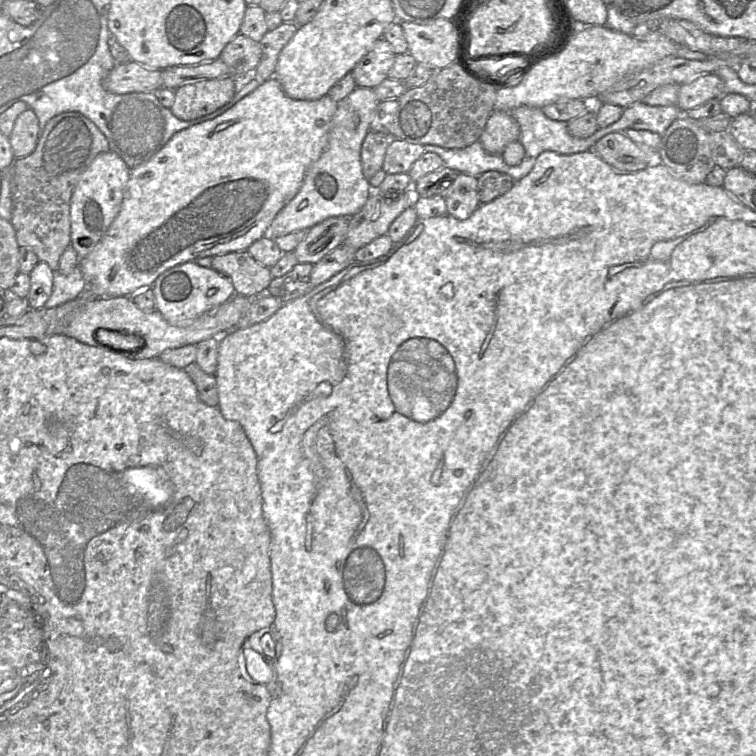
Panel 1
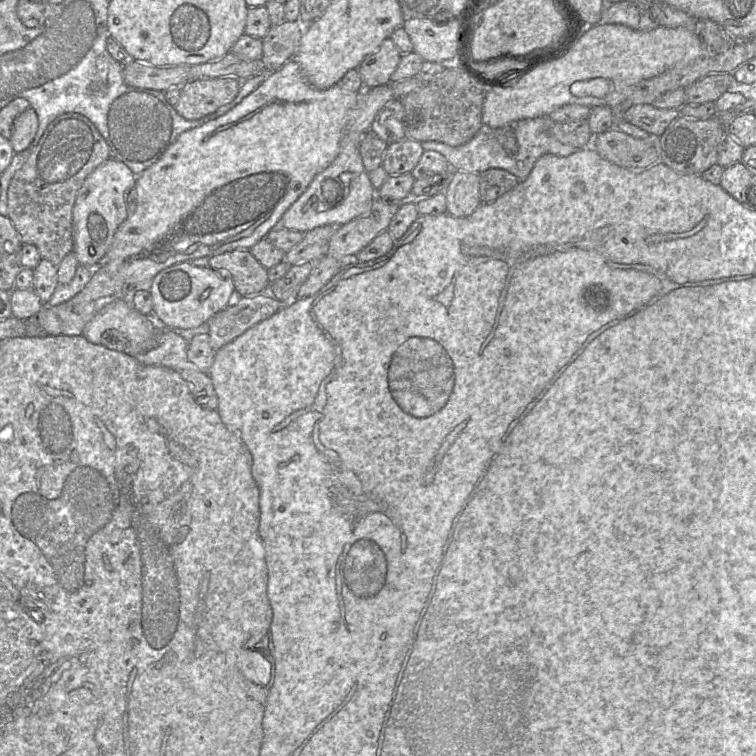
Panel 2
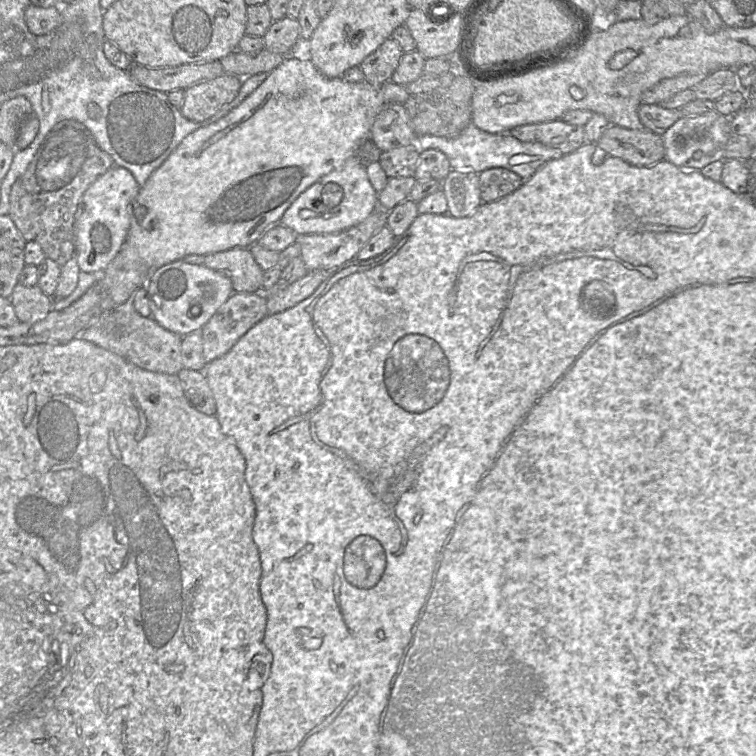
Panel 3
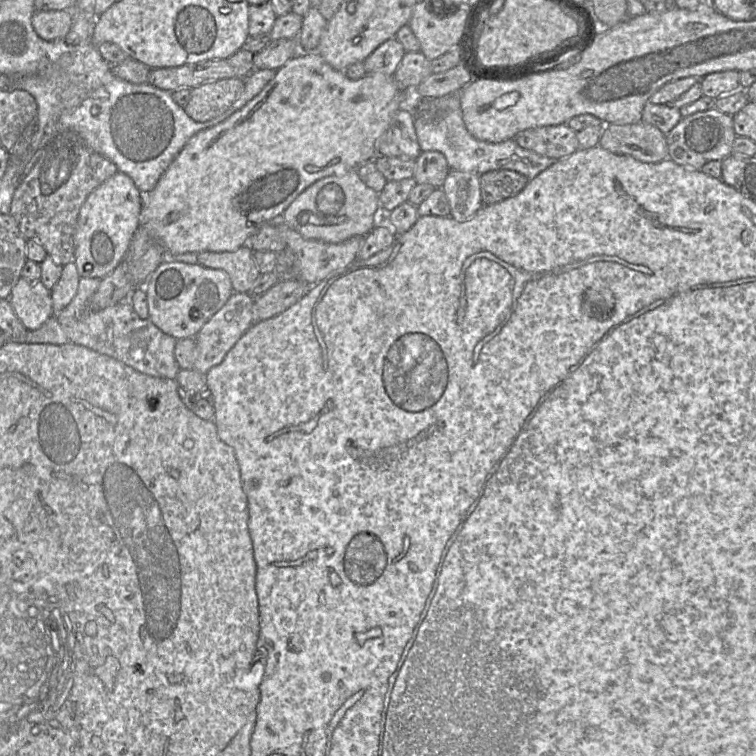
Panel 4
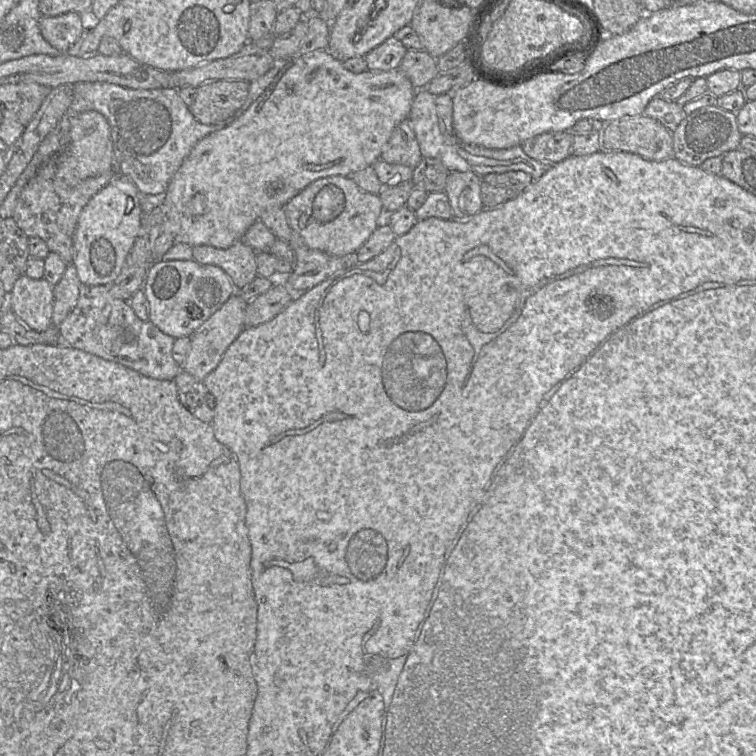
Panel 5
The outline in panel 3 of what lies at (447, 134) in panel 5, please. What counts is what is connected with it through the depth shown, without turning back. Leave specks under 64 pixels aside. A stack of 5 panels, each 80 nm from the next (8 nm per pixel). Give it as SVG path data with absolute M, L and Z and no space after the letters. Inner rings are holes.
M472 122L455 138L433 135L419 136L417 146L419 153L428 149L442 151L447 156L451 169L481 173L490 168L506 168L518 174L523 182L549 160L563 156L559 149L541 143L522 142L509 133L491 134L478 129Z

